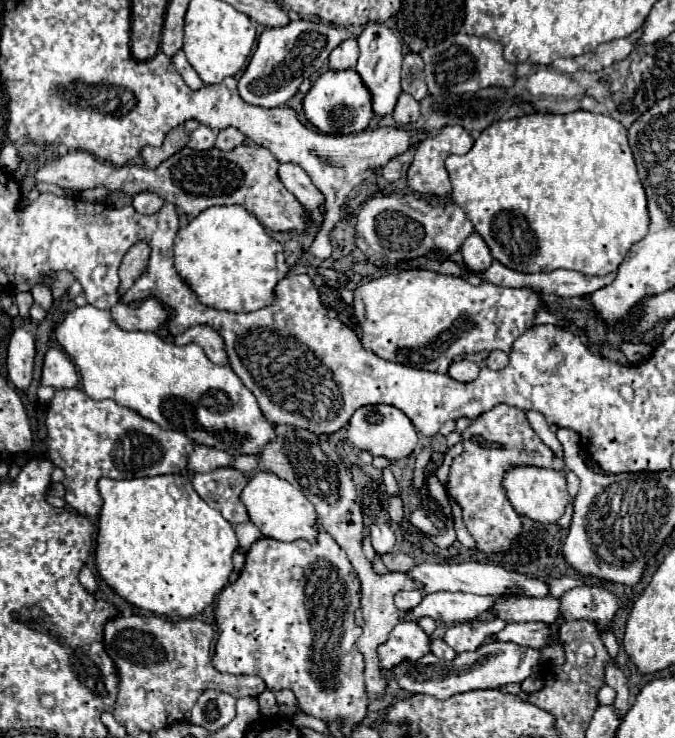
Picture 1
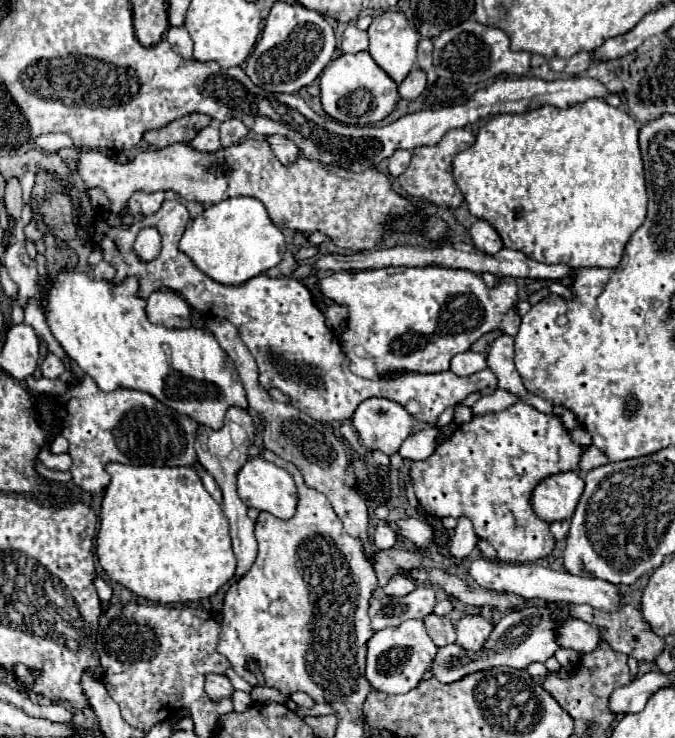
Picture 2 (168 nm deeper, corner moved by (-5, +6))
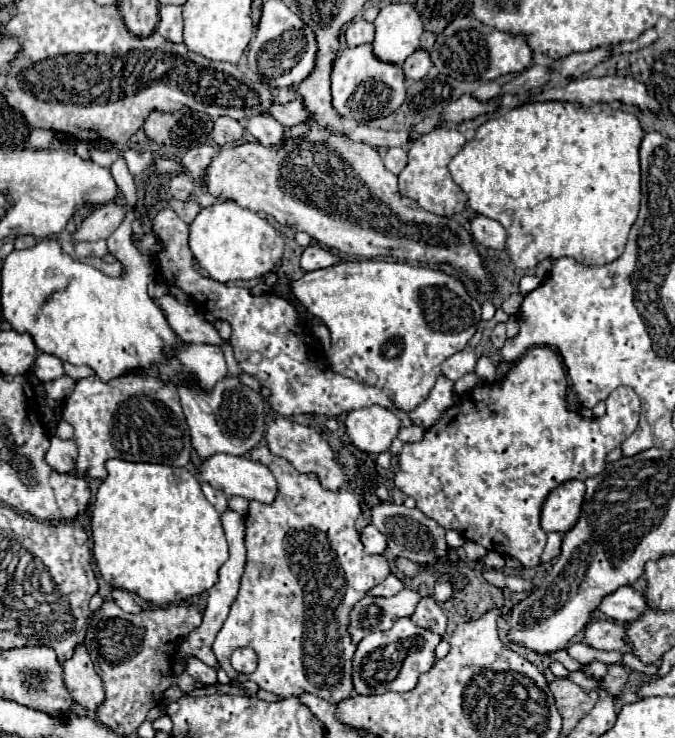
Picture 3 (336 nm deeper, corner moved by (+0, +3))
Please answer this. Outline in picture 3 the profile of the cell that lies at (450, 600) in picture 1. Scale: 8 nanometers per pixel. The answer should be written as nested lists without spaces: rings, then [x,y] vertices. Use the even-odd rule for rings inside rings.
[[[402,589],[398,595],[392,597],[372,597],[366,595],[358,601],[350,611],[348,633],[358,643],[372,631],[386,631],[392,623],[400,617],[410,617],[418,603],[420,595],[412,589]]]

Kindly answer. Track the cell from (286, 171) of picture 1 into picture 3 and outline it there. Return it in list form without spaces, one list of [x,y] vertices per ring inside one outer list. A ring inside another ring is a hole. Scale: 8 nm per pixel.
[[[254,115],[250,119],[244,119],[244,125],[266,147],[282,143],[284,127],[270,115]]]

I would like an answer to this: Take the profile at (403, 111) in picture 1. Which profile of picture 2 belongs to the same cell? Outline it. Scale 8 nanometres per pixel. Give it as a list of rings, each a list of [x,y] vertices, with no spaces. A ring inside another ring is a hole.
[[[413,68],[409,72],[409,76],[403,80],[403,84],[399,86],[399,96],[403,100],[415,100],[417,96],[421,96],[425,90],[425,72]]]

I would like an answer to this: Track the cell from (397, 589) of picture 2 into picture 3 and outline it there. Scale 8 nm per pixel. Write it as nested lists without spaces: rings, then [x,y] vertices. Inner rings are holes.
[[[388,575],[382,583],[378,583],[376,587],[370,589],[370,595],[374,597],[390,597],[390,595],[396,595],[400,589],[404,589],[404,583],[396,577],[396,575]]]

